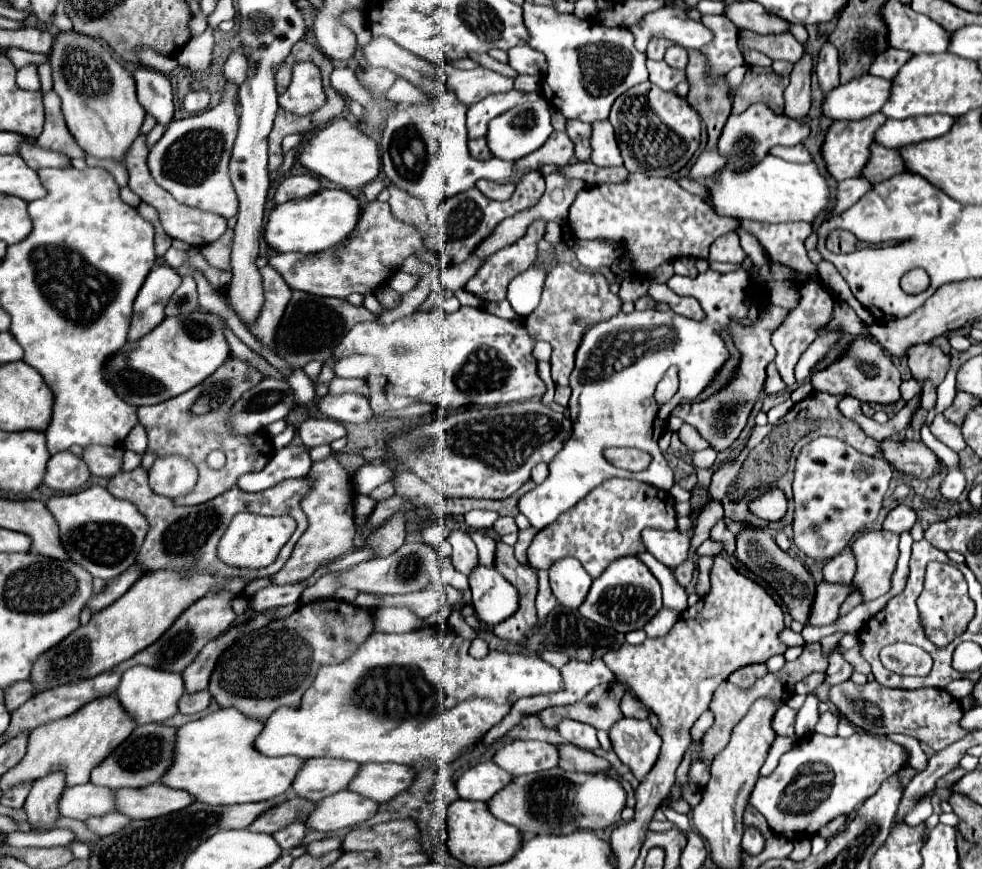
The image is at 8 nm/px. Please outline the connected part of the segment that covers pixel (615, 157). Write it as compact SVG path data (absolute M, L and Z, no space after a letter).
M608 119L596 121L596 125L592 125L590 145L592 145L592 157L590 157L592 163L596 163L600 167L622 165L620 149L618 149L616 139L614 139L614 129L612 129Z

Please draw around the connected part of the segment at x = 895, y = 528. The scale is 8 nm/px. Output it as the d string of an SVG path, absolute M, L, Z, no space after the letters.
M898 505L888 513L888 517L882 523L882 529L888 529L892 533L902 533L908 531L914 525L914 521L916 521L916 511L906 505Z

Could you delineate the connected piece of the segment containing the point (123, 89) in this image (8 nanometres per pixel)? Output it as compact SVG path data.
M60 31L50 53L54 91L62 99L62 111L78 145L92 157L122 161L144 123L146 111L136 99L134 77L94 37Z

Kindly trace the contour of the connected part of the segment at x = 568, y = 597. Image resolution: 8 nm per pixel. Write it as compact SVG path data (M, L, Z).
M564 557L564 559L556 561L556 565L552 565L552 569L548 569L548 575L550 575L552 593L560 605L564 605L568 609L576 609L582 605L582 601L592 585L592 577L588 577L588 573L580 565L580 561L572 559L572 557Z

